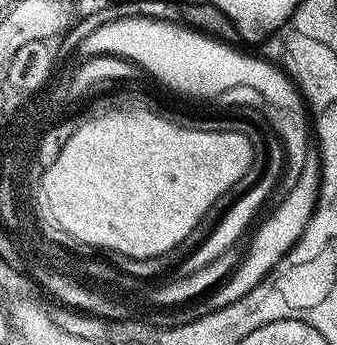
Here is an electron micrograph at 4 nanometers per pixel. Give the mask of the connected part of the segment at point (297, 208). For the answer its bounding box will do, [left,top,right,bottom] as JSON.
[173,156,320,326]

